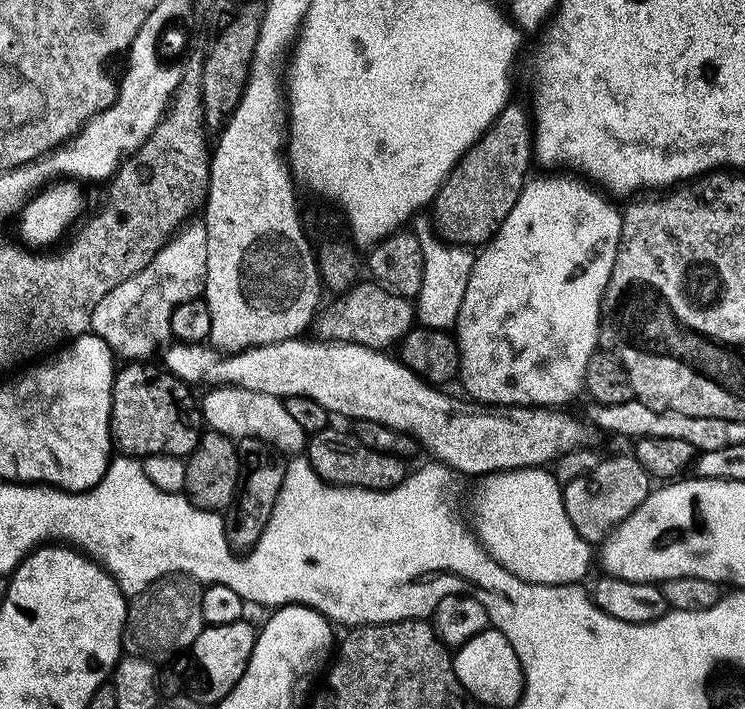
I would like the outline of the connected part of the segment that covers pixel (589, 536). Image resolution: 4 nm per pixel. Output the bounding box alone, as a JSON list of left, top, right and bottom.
[563,455,650,542]

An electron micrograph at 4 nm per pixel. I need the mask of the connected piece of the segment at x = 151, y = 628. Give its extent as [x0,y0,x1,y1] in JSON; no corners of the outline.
[123,574,206,658]

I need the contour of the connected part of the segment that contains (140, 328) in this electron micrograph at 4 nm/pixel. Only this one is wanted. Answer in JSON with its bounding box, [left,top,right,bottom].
[91,220,206,362]

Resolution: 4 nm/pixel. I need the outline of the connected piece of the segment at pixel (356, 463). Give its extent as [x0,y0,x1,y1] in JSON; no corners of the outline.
[306,426,410,492]

